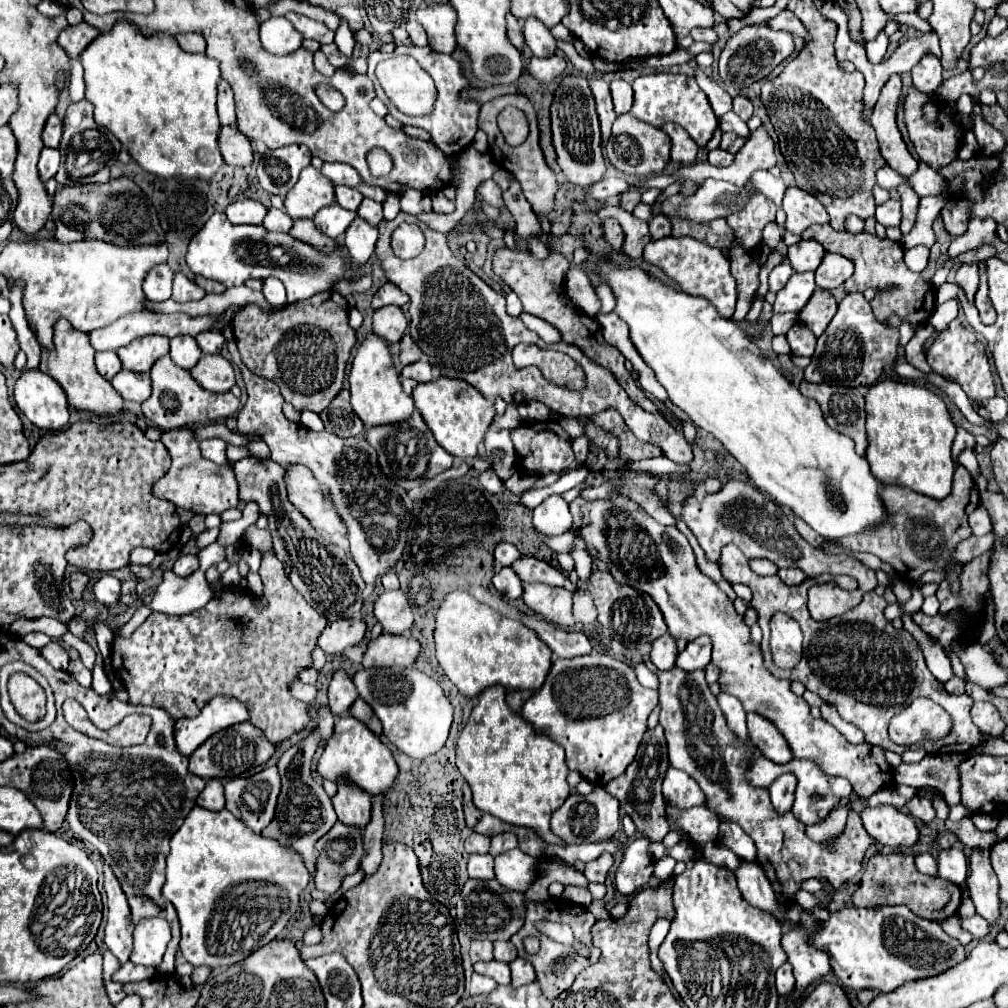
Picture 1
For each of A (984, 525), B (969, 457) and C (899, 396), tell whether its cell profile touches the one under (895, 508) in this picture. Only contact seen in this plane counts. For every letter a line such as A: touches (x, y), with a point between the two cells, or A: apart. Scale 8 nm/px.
A: touches (970, 526)
B: touches (967, 470)
C: touches (925, 494)

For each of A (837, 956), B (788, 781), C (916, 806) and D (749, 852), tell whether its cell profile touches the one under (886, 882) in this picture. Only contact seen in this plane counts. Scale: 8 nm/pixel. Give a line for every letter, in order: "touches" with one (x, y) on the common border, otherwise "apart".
A: touches (898, 904)
B: apart
C: apart
D: apart

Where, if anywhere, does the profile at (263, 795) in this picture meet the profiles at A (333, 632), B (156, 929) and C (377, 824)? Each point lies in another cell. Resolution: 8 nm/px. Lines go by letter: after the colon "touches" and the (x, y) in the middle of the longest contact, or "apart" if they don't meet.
A: apart
B: apart
C: apart

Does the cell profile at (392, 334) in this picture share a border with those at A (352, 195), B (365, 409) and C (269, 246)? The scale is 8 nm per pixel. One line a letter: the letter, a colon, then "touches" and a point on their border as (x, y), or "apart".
A: apart
B: touches (380, 336)
C: apart

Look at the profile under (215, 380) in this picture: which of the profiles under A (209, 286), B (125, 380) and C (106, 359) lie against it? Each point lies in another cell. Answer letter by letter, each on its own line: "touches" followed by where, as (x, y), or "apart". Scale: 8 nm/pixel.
A: apart
B: apart
C: apart

